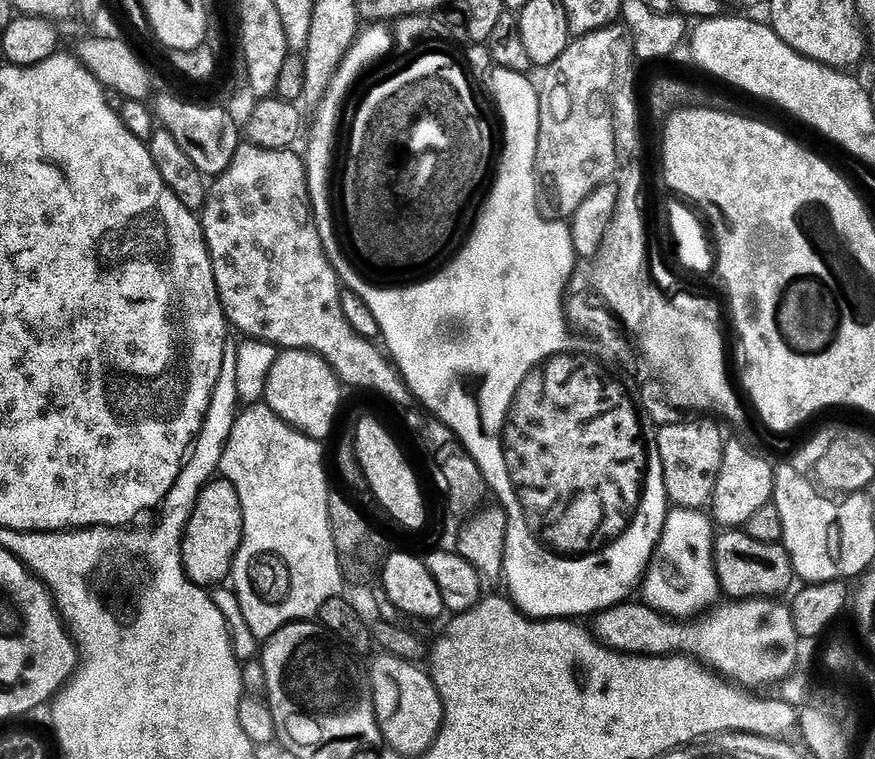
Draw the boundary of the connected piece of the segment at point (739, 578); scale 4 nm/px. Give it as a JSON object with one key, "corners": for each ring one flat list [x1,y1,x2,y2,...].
{"corners":[[724,530,720,537,715,537,711,550,711,563,714,565,714,577,719,591,728,598,776,598,791,586,794,581,792,564,788,554,779,543,756,541,750,538,743,530]]}

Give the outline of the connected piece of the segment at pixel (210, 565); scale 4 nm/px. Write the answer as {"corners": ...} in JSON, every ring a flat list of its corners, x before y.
{"corners":[[212,478,198,492,187,520,180,542,180,561,184,564,185,576,193,584,208,590,211,584,229,575,232,558,240,546,240,499,227,480]]}

